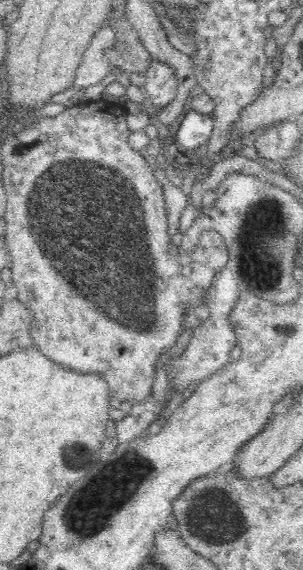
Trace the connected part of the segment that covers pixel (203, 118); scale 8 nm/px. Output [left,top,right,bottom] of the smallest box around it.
[177,110,215,156]

